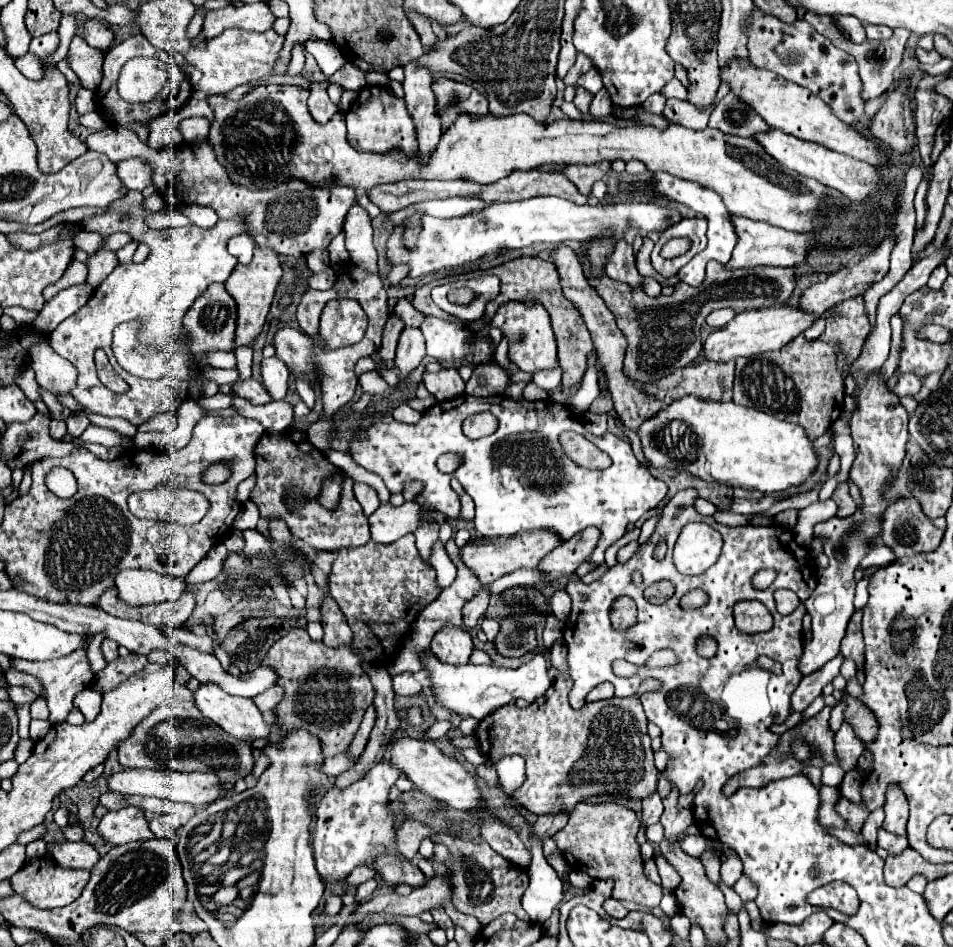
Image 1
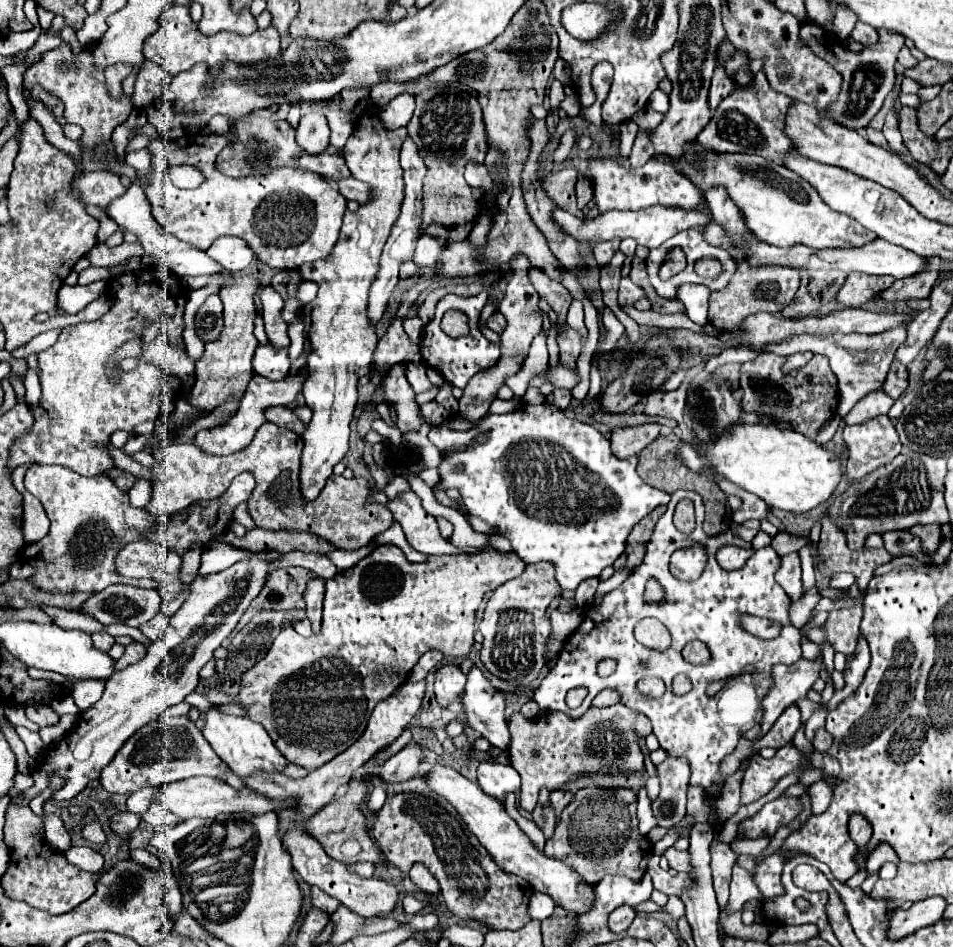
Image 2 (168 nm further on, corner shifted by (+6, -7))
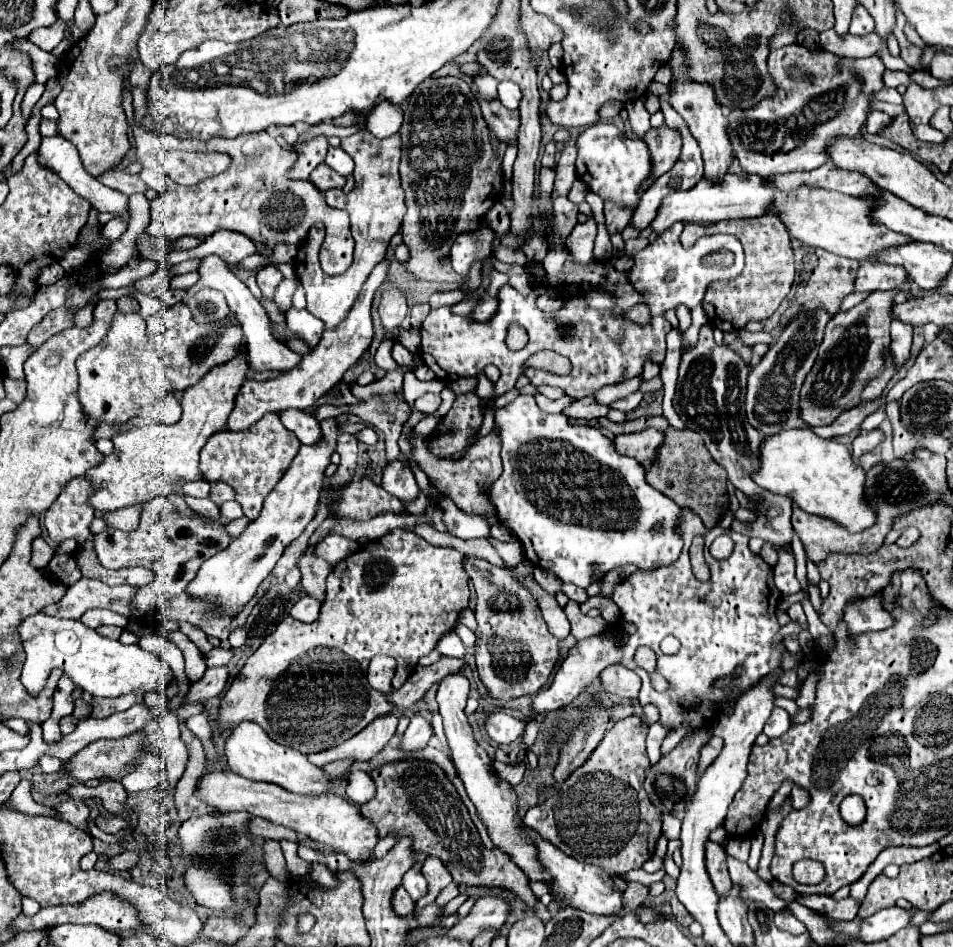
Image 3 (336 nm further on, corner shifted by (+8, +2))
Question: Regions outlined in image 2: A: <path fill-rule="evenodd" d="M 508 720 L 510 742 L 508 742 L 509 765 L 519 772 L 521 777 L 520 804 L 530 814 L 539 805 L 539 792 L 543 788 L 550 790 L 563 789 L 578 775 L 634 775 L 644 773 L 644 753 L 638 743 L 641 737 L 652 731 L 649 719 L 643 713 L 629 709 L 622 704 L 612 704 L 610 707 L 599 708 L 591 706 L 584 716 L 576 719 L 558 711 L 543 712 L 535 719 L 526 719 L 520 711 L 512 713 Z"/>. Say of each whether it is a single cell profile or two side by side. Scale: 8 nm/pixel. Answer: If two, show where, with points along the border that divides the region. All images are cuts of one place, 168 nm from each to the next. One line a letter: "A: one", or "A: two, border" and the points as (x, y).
A: one

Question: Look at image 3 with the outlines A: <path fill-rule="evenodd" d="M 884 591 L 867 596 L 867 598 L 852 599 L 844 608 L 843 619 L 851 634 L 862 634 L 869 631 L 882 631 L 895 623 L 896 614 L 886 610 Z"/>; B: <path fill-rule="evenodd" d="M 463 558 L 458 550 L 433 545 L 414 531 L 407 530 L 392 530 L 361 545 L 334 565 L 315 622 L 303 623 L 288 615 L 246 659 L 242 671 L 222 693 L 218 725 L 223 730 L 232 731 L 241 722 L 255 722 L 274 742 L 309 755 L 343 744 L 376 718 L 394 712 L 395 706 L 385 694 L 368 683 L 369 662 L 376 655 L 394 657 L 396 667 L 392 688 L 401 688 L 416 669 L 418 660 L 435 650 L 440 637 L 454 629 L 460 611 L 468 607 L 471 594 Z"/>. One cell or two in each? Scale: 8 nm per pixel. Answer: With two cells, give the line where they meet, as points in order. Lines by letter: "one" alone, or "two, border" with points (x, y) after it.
A: one
B: one

